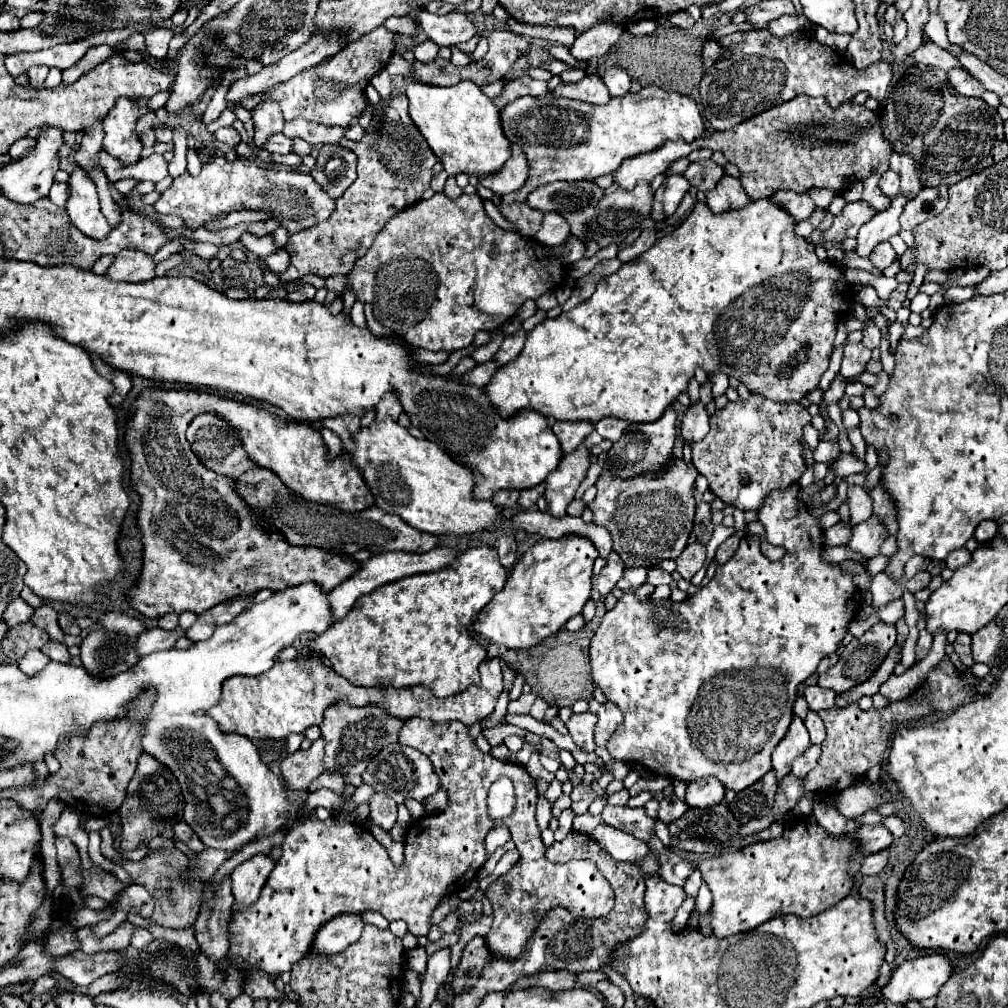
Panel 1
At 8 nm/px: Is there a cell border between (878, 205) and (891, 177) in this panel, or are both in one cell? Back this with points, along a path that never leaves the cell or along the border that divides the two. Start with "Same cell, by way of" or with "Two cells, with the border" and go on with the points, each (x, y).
Two cells, with the border (880, 175), (879, 184), (881, 191), (887, 197), (889, 197), (889, 199), (892, 200)

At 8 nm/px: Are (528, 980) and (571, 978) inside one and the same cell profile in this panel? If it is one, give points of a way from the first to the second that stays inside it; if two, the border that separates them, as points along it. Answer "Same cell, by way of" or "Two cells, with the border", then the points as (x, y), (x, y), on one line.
Same cell, by way of (549, 979)

